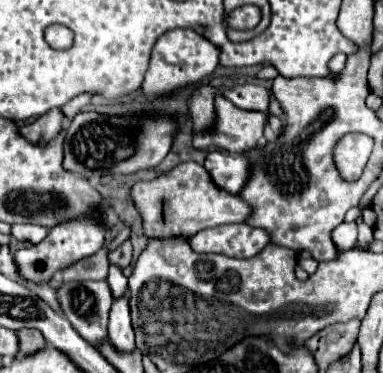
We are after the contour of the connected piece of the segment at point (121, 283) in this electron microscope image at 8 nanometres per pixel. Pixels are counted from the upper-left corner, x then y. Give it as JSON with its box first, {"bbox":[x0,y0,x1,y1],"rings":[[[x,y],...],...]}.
{"bbox":[108,266,128,298],"rings":[[[110,266],[110,274],[108,274],[108,284],[110,284],[110,290],[114,294],[114,298],[122,298],[124,294],[128,294],[128,280],[126,276],[122,274],[120,268],[116,266]]]}

